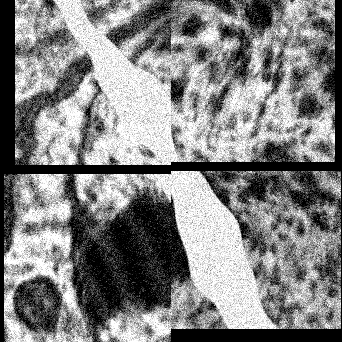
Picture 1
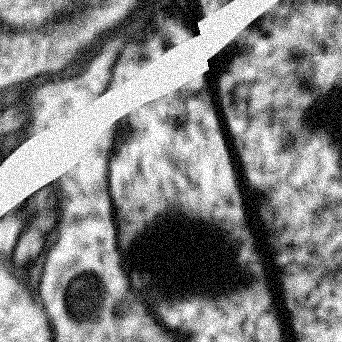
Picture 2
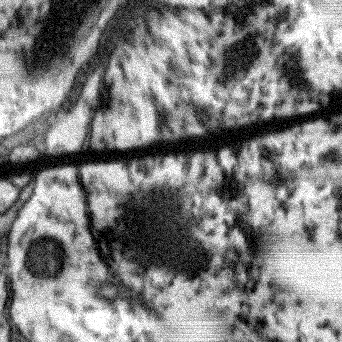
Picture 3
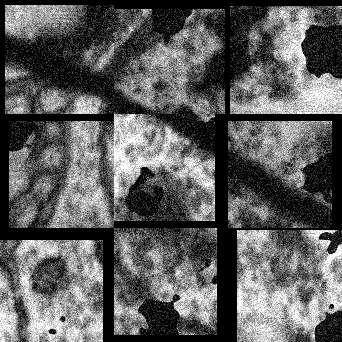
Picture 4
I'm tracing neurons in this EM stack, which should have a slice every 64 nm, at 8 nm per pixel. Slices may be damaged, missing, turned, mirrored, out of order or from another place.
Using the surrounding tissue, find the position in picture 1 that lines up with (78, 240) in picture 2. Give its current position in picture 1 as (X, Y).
(31, 248)

